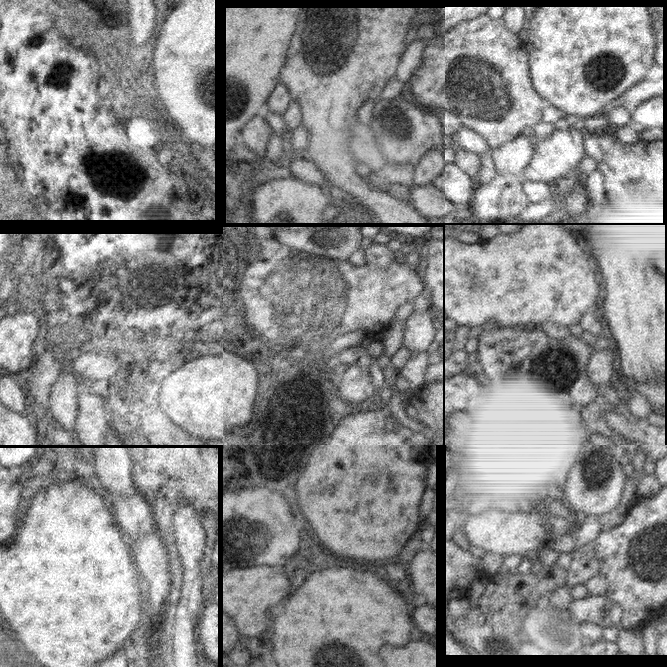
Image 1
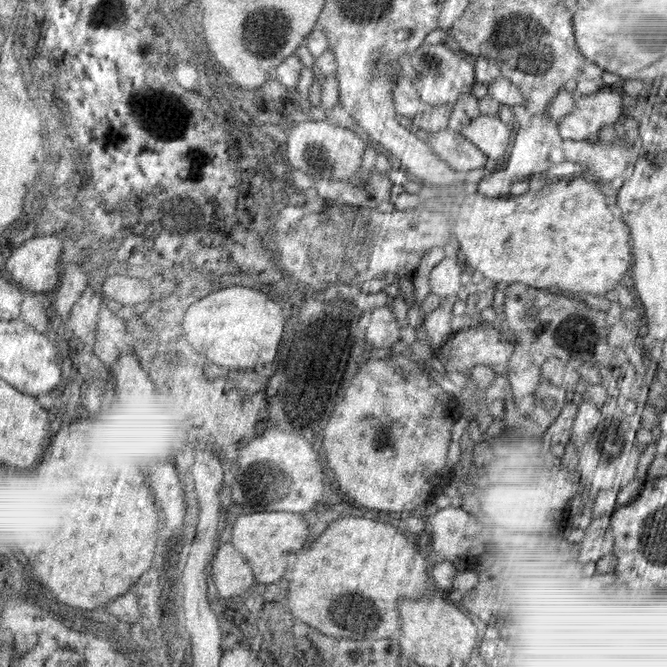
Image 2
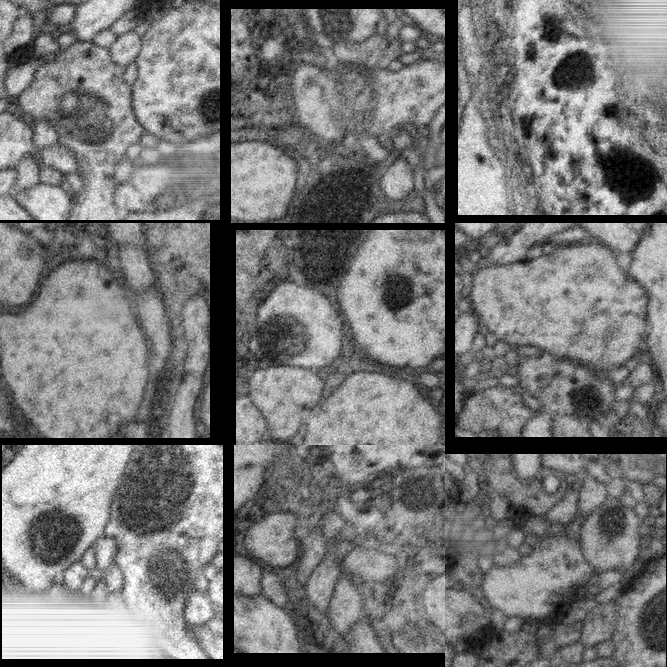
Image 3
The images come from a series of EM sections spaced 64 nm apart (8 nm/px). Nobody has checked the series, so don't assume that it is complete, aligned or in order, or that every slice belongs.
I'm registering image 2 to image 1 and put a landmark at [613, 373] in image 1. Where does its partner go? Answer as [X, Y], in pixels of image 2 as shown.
[639, 339]

